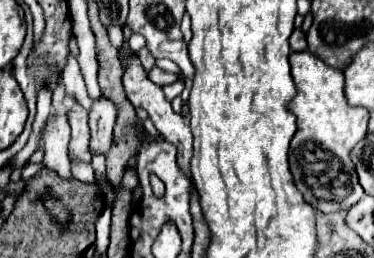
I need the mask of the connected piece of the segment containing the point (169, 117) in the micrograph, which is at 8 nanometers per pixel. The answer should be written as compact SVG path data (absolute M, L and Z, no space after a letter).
M134 52L126 58L126 70L124 70L124 76L122 76L122 84L124 84L124 90L126 90L128 100L130 100L134 106L144 108L144 110L148 112L148 116L152 118L152 122L154 122L158 134L164 136L166 142L170 142L170 144L174 144L174 146L178 148L178 164L180 164L180 170L186 174L186 178L188 178L190 184L192 184L192 174L188 172L190 160L192 160L192 132L190 132L190 126L188 126L188 122L186 122L180 114L176 114L176 112L172 110L170 102L168 102L168 100L164 98L164 94L162 94L162 88L158 88L154 82L150 82L146 70L142 68L142 64L140 64L140 60L138 60L138 56L136 56Z

